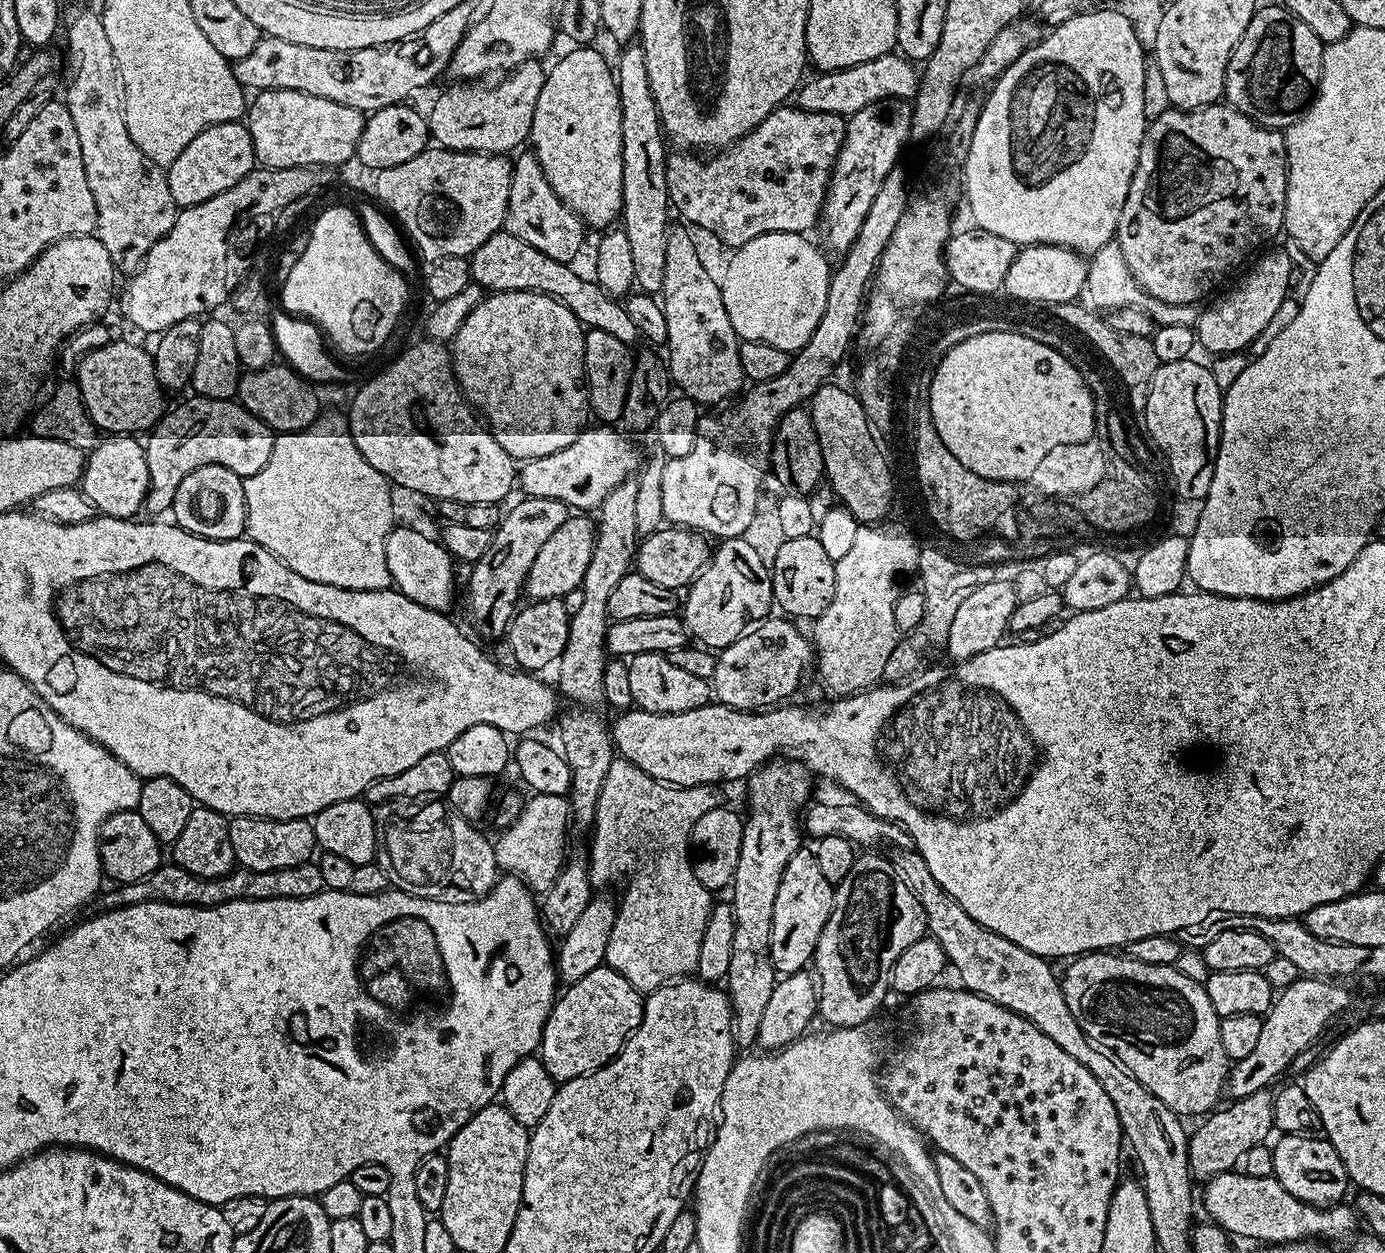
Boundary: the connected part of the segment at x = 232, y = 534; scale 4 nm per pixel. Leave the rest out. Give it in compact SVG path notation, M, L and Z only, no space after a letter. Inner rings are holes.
M198 466L194 474L186 474L186 478L182 478L182 486L178 486L172 499L170 516L179 527L195 536L207 540L239 540L248 527L244 480L234 474L234 470L226 470L226 466Z

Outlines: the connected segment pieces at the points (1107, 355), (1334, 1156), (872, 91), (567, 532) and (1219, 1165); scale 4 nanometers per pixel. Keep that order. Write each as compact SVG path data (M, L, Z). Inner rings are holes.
M1080 302L1053 304L1050 312L1053 312L1062 323L1069 324L1074 331L1081 332L1104 355L1105 362L1120 375L1121 382L1125 384L1126 396L1136 396L1136 404L1140 404L1140 400L1146 400L1156 369L1161 365L1149 337L1131 336L1118 331L1109 321L1107 324L1106 321L1099 320L1096 317L1099 315L1095 311L1089 310Z
M1284 1134L1277 1144L1271 1145L1274 1154L1274 1170L1278 1183L1289 1192L1307 1204L1319 1208L1330 1208L1345 1199L1350 1181L1346 1174L1346 1166L1342 1166L1342 1158L1338 1158L1338 1150L1327 1138L1316 1134ZM1320 1139L1320 1140L1319 1140Z
M889 54L882 58L870 58L870 62L858 62L846 70L820 72L816 77L805 79L795 93L794 100L806 112L838 114L845 118L866 110L874 102L883 100L911 101L920 85L918 68L913 61L900 54Z
M569 515L568 520L562 522L562 526L558 526L558 530L554 530L554 534L550 534L548 541L542 545L542 550L538 550L538 558L534 558L534 566L530 566L528 577L524 583L523 595L529 601L561 599L566 594L570 594L570 590L579 588L584 581L586 566L590 566L590 554L594 554L594 542L596 541L595 523L591 519L587 520L584 516L587 515Z
M1265 1090L1250 1094L1241 1100L1232 1100L1228 1105L1225 1103L1209 1113L1200 1122L1202 1124L1191 1131L1188 1140L1188 1165L1191 1166L1195 1179L1204 1182L1223 1172L1233 1171L1250 1149L1265 1143L1269 1139L1267 1136L1273 1135L1272 1097L1273 1093Z

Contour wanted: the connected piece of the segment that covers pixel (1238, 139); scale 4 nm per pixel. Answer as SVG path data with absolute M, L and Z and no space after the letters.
M1227 102L1208 104L1204 108L1185 110L1170 107L1158 118L1147 121L1142 146L1138 154L1138 166L1130 182L1130 194L1126 194L1126 206L1122 206L1120 221L1116 227L1114 240L1120 244L1125 255L1130 274L1137 280L1138 286L1145 289L1154 298L1168 304L1199 305L1199 300L1207 301L1212 291L1251 254L1255 248L1263 249L1267 240L1281 235L1286 214L1286 190L1288 189L1288 155L1284 145L1284 132L1275 128L1264 128L1255 124L1246 114Z

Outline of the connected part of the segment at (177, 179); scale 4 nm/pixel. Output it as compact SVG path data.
M243 123L210 126L166 170L170 194L174 194L177 209L198 206L198 202L206 202L206 198L214 198L214 194L222 194L222 190L230 190L230 186L242 182L257 164L252 139Z

